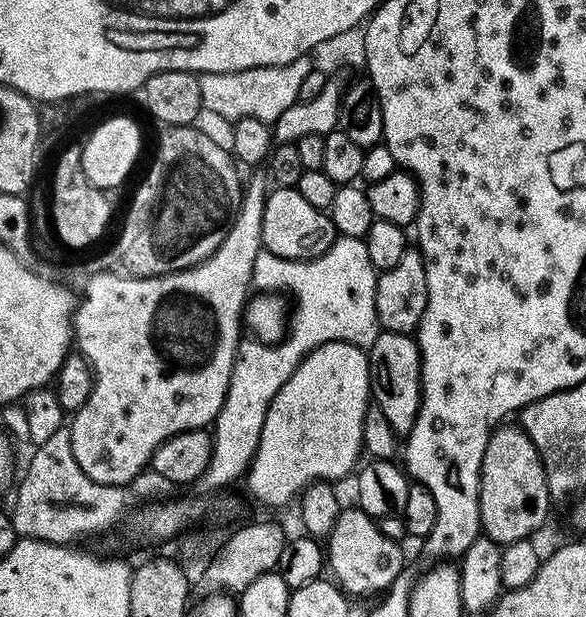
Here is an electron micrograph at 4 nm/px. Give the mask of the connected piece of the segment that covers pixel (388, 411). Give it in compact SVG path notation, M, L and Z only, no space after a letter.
M381 331L367 349L372 369L372 392L384 392L382 409L397 437L407 437L420 409L420 348L411 335Z

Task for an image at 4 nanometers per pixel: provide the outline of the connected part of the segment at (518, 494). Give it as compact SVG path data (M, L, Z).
M497 427L486 442L486 450L482 454L482 466L480 467L480 527L483 535L490 537L492 541L501 546L535 537L535 532L543 526L544 519L548 516L548 504L550 505L548 483L538 450L530 442L523 428L504 427Z

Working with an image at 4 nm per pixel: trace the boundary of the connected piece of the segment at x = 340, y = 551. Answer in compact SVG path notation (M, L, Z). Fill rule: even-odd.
M359 506L345 507L341 511L337 521L334 522L333 530L326 539L326 564L330 569L331 575L338 581L341 589L349 597L372 596L383 593L398 578L398 574L405 571L404 552L400 549L401 545L387 537L384 528L381 527L373 517L367 516Z

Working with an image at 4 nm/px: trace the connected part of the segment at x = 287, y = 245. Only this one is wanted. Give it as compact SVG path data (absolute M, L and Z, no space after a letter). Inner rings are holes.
M273 187L267 193L262 214L262 244L267 251L287 260L313 260L324 256L338 233L328 212L318 210L295 188Z

